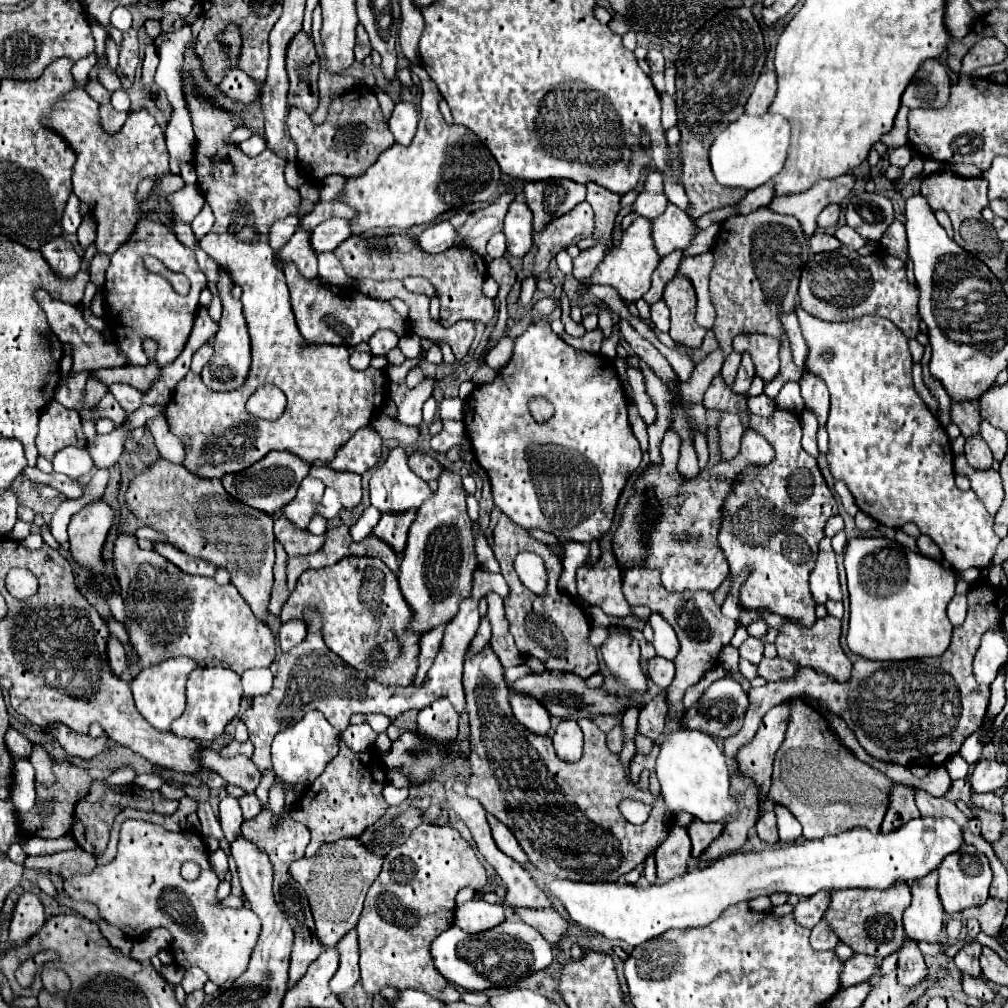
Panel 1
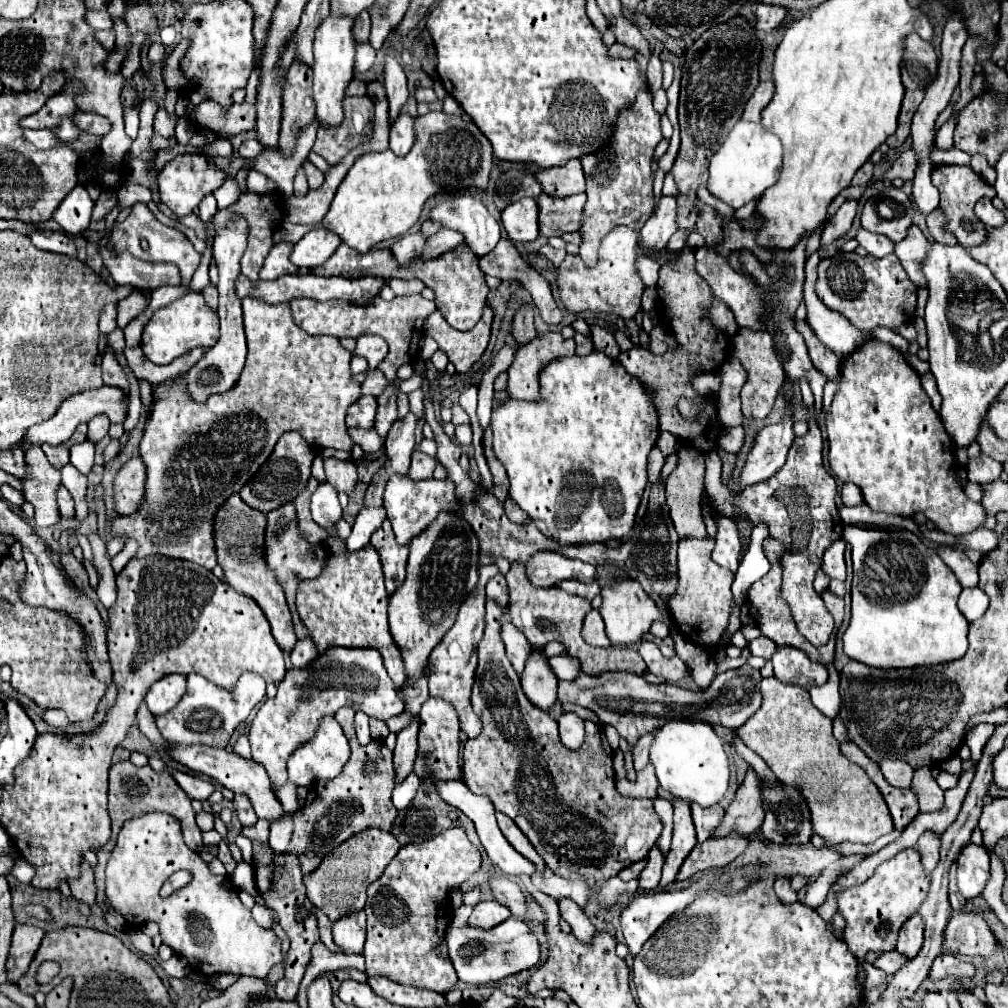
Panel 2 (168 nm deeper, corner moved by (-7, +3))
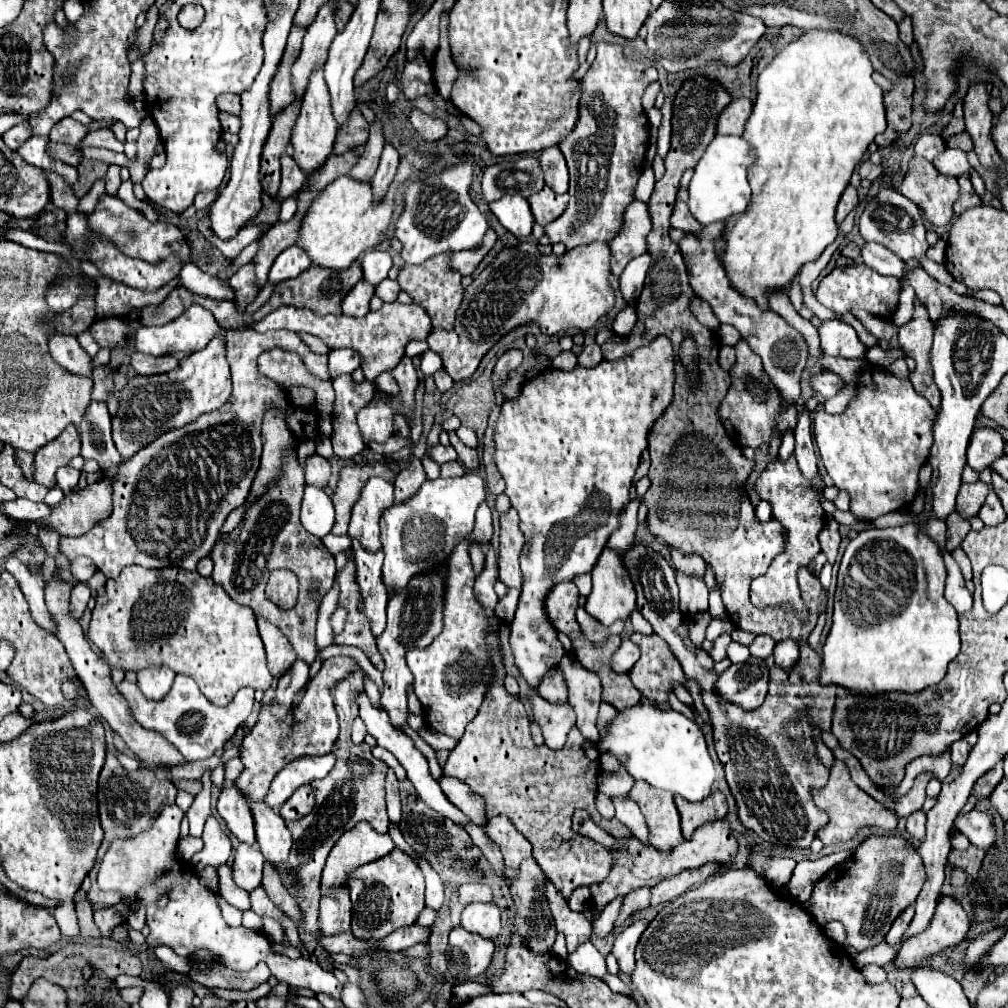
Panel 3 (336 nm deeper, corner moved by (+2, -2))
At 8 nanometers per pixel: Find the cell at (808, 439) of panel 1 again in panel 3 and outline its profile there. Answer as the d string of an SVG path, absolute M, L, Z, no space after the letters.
M819 372L819 374L813 374L811 376L811 382L809 384L823 398L831 398L831 396L837 394L837 390L841 388L843 380L837 374L833 374L833 372Z

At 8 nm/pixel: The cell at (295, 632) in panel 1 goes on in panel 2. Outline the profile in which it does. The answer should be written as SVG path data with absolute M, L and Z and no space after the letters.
M312 639L298 641L290 653L292 667L296 667L296 669L302 669L302 665L310 665L310 661L314 661L314 657L318 657L318 651L316 651Z

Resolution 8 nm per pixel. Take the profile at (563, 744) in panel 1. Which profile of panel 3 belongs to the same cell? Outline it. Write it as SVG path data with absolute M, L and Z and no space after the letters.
M533 692L533 720L543 730L545 746L549 746L551 750L561 750L567 742L569 730L575 726L575 712L569 704L541 704L537 708L537 702L543 702L543 698L537 692Z

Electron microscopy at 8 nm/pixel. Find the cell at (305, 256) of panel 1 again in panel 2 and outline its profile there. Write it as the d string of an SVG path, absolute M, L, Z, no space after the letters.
M292 243L274 245L268 257L264 259L264 265L260 269L260 279L274 281L274 279L280 279L282 275L296 275L298 267L290 263L290 253L292 253Z

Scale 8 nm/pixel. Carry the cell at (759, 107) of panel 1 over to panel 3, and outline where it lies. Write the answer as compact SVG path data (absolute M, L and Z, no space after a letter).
M737 98L733 100L717 120L717 134L737 134L741 136L745 130L745 122L751 114L753 100L749 98Z

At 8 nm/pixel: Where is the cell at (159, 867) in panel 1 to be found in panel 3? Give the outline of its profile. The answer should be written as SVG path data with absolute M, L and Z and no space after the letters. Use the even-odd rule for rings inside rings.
M167 806L149 830L125 840L115 838L99 866L97 884L103 892L117 892L127 904L143 902L147 906L147 926L151 928L147 944L151 948L165 944L183 958L191 958L195 952L207 950L219 964L239 972L253 970L259 962L265 962L271 974L289 986L311 988L315 994L323 992L333 998L341 998L343 984L339 984L339 980L331 972L325 972L315 960L291 960L283 954L277 954L273 952L269 938L265 938L261 932L247 930L243 926L233 928L223 920L215 894L207 890L199 882L197 874L175 854L183 816L185 814L179 810L179 806ZM163 890L169 892L169 904L165 908L157 908L155 900Z

